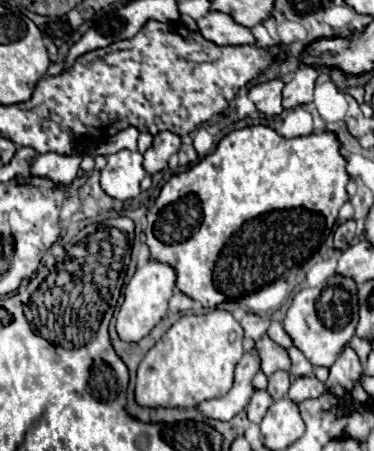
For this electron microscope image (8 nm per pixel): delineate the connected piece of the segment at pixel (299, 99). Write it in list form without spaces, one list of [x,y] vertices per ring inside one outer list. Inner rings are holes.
[[[300,68],[300,70],[296,70],[292,80],[284,84],[282,106],[284,108],[296,108],[296,106],[312,102],[316,76],[318,74],[316,74],[314,68]]]

